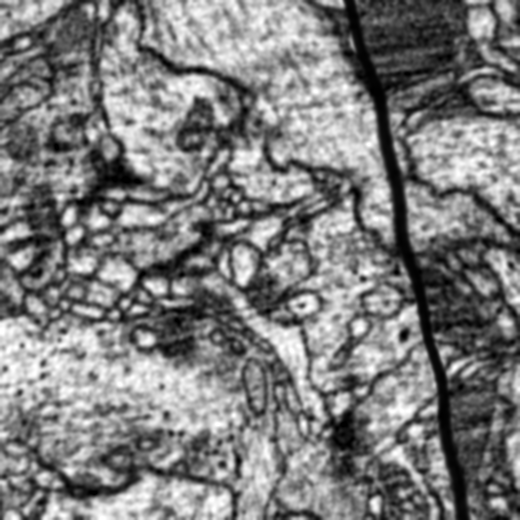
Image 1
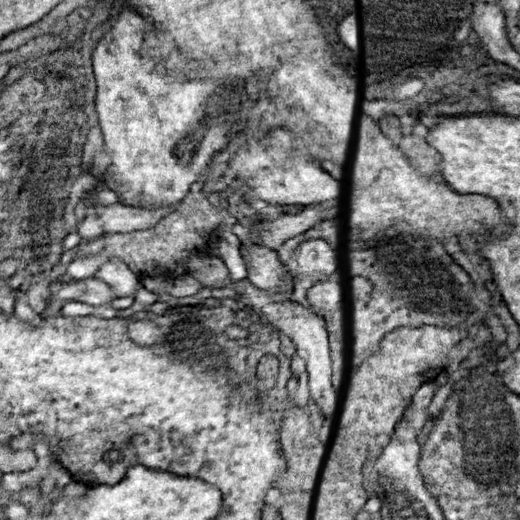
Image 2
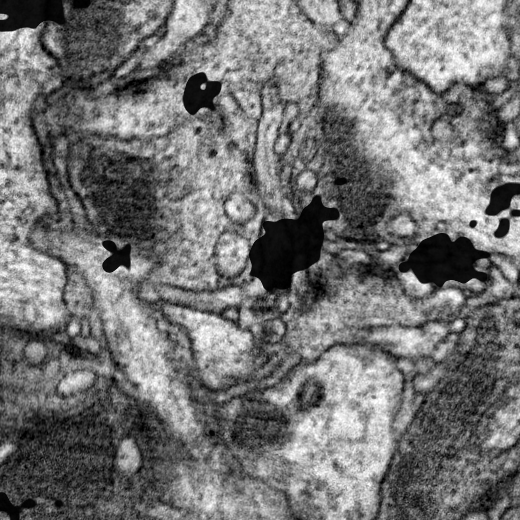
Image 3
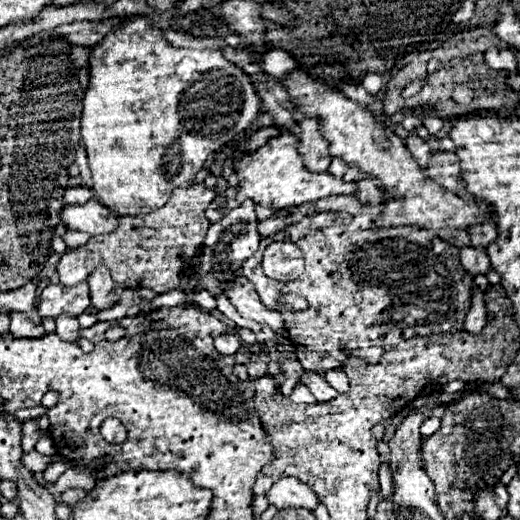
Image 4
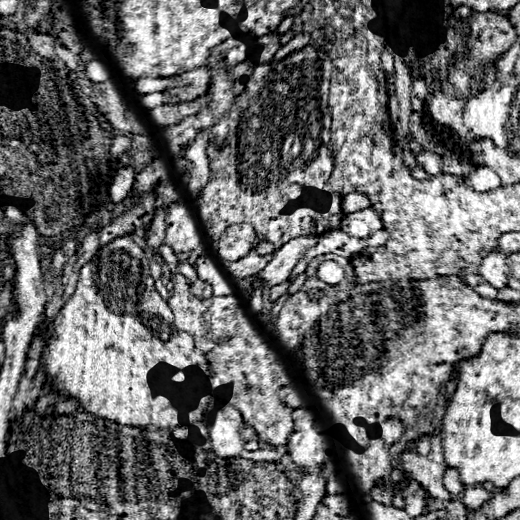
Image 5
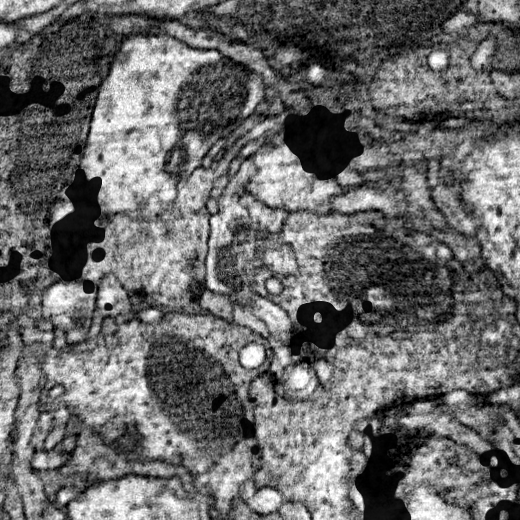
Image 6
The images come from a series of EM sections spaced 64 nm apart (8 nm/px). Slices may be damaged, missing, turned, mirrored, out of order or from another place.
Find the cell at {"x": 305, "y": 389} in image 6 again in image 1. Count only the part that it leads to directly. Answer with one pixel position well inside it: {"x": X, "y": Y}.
{"x": 340, "y": 404}

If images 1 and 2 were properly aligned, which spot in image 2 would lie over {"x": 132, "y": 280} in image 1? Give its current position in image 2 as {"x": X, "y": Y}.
{"x": 131, "y": 280}

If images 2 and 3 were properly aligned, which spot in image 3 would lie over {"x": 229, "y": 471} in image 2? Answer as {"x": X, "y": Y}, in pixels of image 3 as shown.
{"x": 369, "y": 62}

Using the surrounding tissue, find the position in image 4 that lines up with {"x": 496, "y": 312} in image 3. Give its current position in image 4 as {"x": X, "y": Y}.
{"x": 27, "y": 269}

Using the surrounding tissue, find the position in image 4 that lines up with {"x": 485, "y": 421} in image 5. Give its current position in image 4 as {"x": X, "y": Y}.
{"x": 132, "y": 511}

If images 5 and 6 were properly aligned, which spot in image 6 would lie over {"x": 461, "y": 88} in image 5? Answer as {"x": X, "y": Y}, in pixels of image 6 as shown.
{"x": 444, "y": 477}

